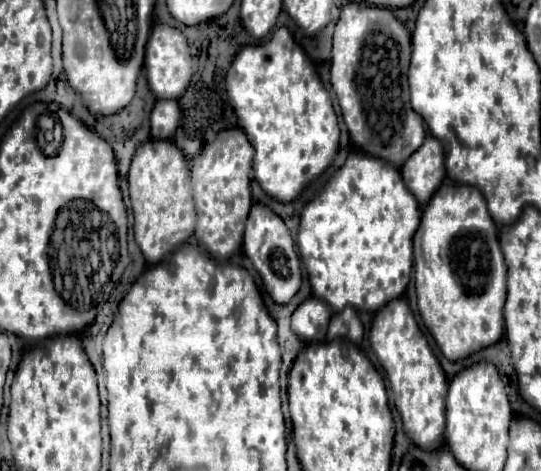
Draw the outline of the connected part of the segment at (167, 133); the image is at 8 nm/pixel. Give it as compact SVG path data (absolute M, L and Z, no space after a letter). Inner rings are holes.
M157 101L151 111L151 135L153 139L171 139L179 125L179 103Z

